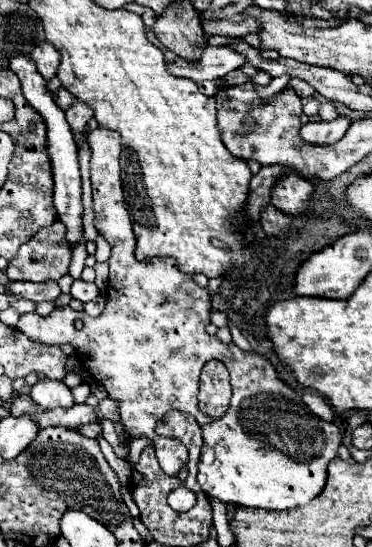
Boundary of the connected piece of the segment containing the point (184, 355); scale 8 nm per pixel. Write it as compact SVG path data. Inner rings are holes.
M97 128L87 134L87 142L91 146L91 184L93 184L93 214L97 232L109 242L111 258L109 258L109 290L107 290L107 306L99 318L91 318L85 312L75 312L69 306L61 310L53 310L49 318L41 318L39 314L21 314L17 330L29 336L35 342L43 344L73 344L77 358L89 370L89 374L107 388L109 398L119 402L119 414L125 428L131 432L131 438L155 436L157 420L169 410L177 408L187 414L193 414L203 428L205 446L200 454L197 481L201 490L221 502L233 502L237 506L265 508L265 510L289 510L295 506L303 506L313 500L323 488L327 480L327 464L337 458L337 448L341 444L341 432L337 424L325 422L315 416L301 396L279 380L273 364L257 354L245 352L239 346L223 344L217 336L209 336L205 326L209 324L211 302L207 288L201 288L191 274L185 274L177 268L173 258L135 258L135 236L131 228L129 214L125 210L123 188L121 188L121 138L113 130ZM77 318L83 322L83 328L77 330ZM219 360L227 366L231 374L233 398L227 414L221 420L213 420L201 414L197 406L199 394L199 374L205 362Z

